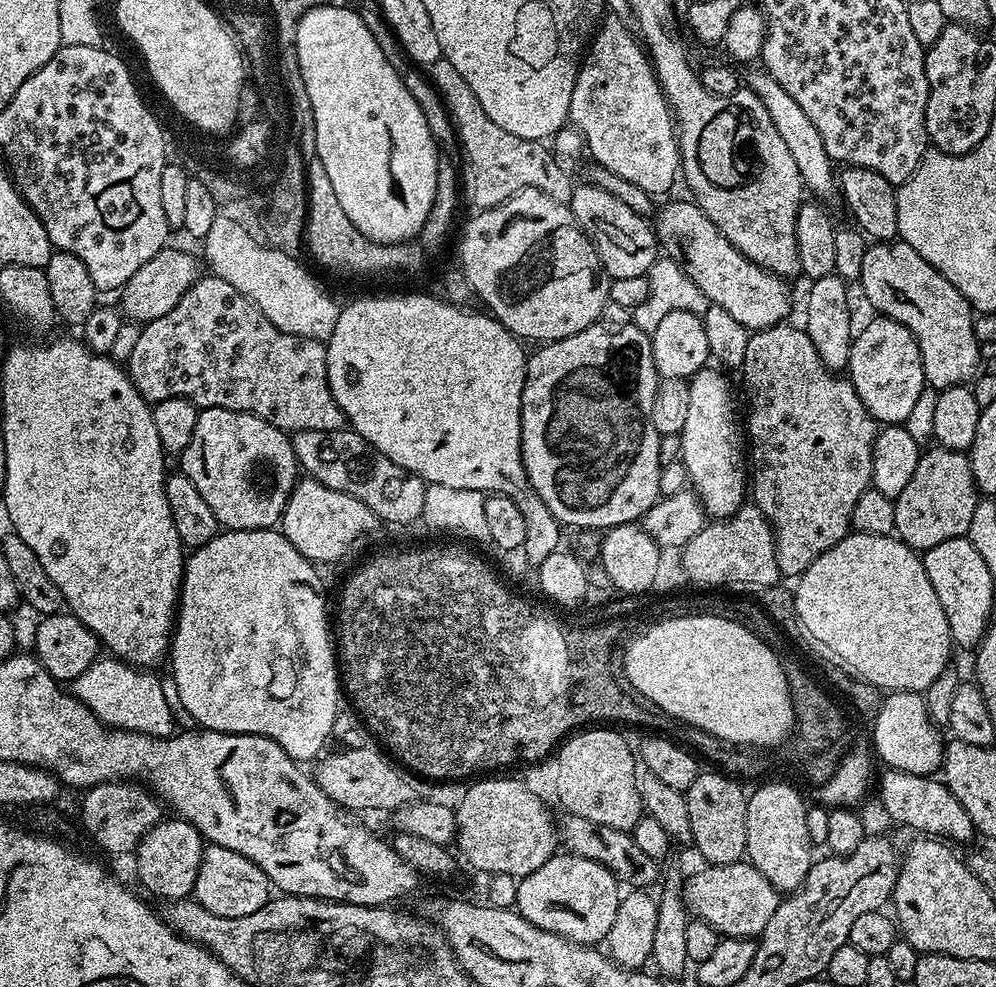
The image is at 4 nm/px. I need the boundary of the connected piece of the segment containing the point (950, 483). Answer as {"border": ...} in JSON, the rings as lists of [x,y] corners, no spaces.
{"border":[[[929,447],[921,451],[918,466],[910,478],[910,483],[898,494],[894,506],[895,535],[903,540],[909,548],[927,550],[938,546],[938,542],[946,542],[950,538],[967,536],[970,521],[974,519],[974,506],[978,499],[974,474],[970,470],[970,462],[963,452],[951,452],[948,448]]]}

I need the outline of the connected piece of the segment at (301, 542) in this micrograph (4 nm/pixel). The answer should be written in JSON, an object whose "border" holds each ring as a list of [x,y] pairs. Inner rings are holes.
{"border":[[[304,478],[290,494],[284,511],[282,531],[285,538],[307,558],[317,565],[332,564],[363,532],[372,532],[378,527],[376,515],[358,498],[330,490],[322,482]]]}

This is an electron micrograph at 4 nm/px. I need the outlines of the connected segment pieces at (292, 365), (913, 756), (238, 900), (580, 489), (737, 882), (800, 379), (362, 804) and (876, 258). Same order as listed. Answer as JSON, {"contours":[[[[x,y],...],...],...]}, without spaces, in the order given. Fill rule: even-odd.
{"contours":[[[[211,274],[201,275],[200,279],[194,282],[194,286],[190,286],[190,290],[186,290],[186,294],[182,294],[182,298],[178,298],[178,306],[174,306],[174,310],[170,310],[170,314],[162,314],[162,318],[149,320],[141,327],[138,342],[134,346],[134,354],[130,354],[130,358],[126,362],[126,371],[134,382],[138,394],[142,394],[142,398],[153,405],[166,398],[181,396],[182,399],[190,401],[199,409],[221,408],[235,412],[249,412],[289,434],[302,430],[339,432],[346,424],[344,411],[338,406],[338,402],[334,400],[334,394],[330,390],[327,347],[321,341],[286,334],[282,330],[278,330],[278,326],[274,326],[274,322],[270,322],[270,318],[266,318],[266,314],[262,314],[262,310],[258,310],[255,302],[243,296],[238,290],[234,290],[234,286],[230,286],[230,282]]],[[[888,692],[883,697],[870,735],[875,755],[885,760],[889,769],[931,777],[944,762],[945,741],[940,740],[941,729],[933,724],[927,713],[927,702],[919,692]]],[[[208,844],[204,849],[204,861],[198,870],[194,899],[210,914],[218,914],[218,918],[246,918],[246,914],[254,914],[254,910],[262,910],[266,906],[274,889],[268,876],[250,858],[238,854],[234,850],[226,850],[226,846]]],[[[625,322],[620,330],[611,332],[608,328],[603,328],[603,323],[592,324],[586,330],[574,334],[570,338],[544,342],[539,345],[536,353],[528,356],[528,377],[524,380],[522,390],[522,462],[528,475],[528,481],[533,490],[546,502],[550,514],[559,520],[561,525],[568,524],[575,530],[607,530],[613,528],[615,524],[631,524],[639,521],[641,516],[654,506],[660,499],[660,443],[661,434],[655,429],[654,421],[651,418],[658,377],[654,364],[654,350],[652,349],[651,335],[631,322]]],[[[743,860],[707,865],[696,871],[700,876],[700,884],[696,884],[696,888],[700,888],[700,896],[696,896],[696,904],[700,904],[697,919],[714,926],[722,936],[753,939],[764,932],[766,923],[774,916],[782,896],[753,864]]],[[[792,322],[775,324],[772,328],[762,328],[749,335],[742,375],[744,375],[744,392],[748,395],[746,436],[750,441],[750,496],[762,510],[762,514],[767,518],[768,525],[776,536],[776,557],[781,577],[799,578],[816,558],[825,554],[826,550],[830,550],[830,546],[842,542],[842,538],[846,538],[853,531],[854,505],[872,483],[872,451],[876,441],[878,422],[868,413],[862,398],[858,398],[858,390],[854,390],[852,381],[837,374],[833,369],[827,368],[820,356],[820,351],[808,337],[807,331],[803,327],[795,328]]],[[[372,747],[344,748],[334,753],[317,772],[314,772],[316,784],[335,804],[357,814],[391,814],[398,808],[405,808],[407,804],[416,803],[418,793],[413,773],[401,767],[391,755],[385,754],[379,747]]],[[[899,238],[873,243],[862,258],[858,287],[879,315],[902,322],[917,340],[927,387],[934,389],[967,385],[980,368],[980,346],[976,338],[974,309],[914,246]]]]}

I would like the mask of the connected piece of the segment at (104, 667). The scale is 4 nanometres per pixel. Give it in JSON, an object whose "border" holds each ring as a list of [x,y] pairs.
{"border":[[[119,658],[97,659],[86,671],[71,681],[77,700],[107,724],[128,732],[146,733],[153,739],[169,739],[176,730],[174,714],[159,678],[151,669],[127,664]]]}

